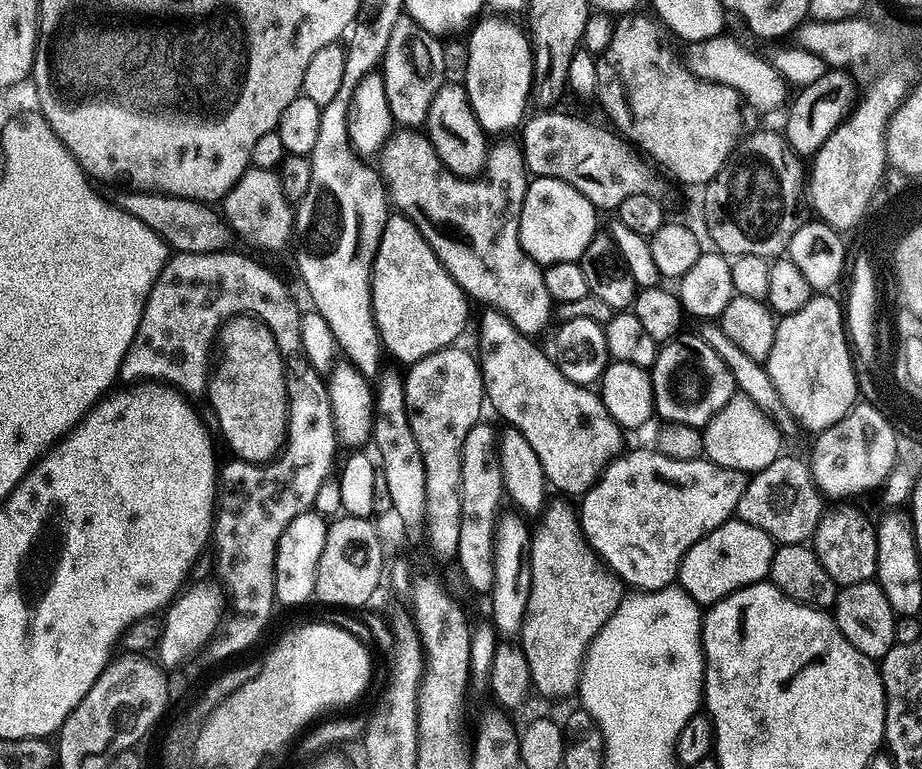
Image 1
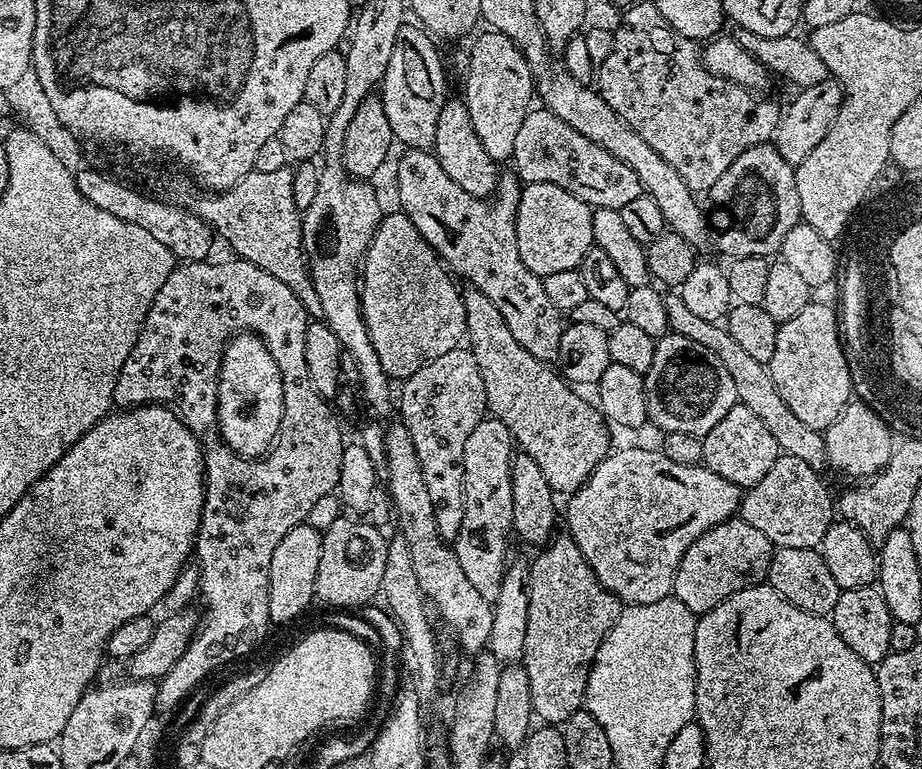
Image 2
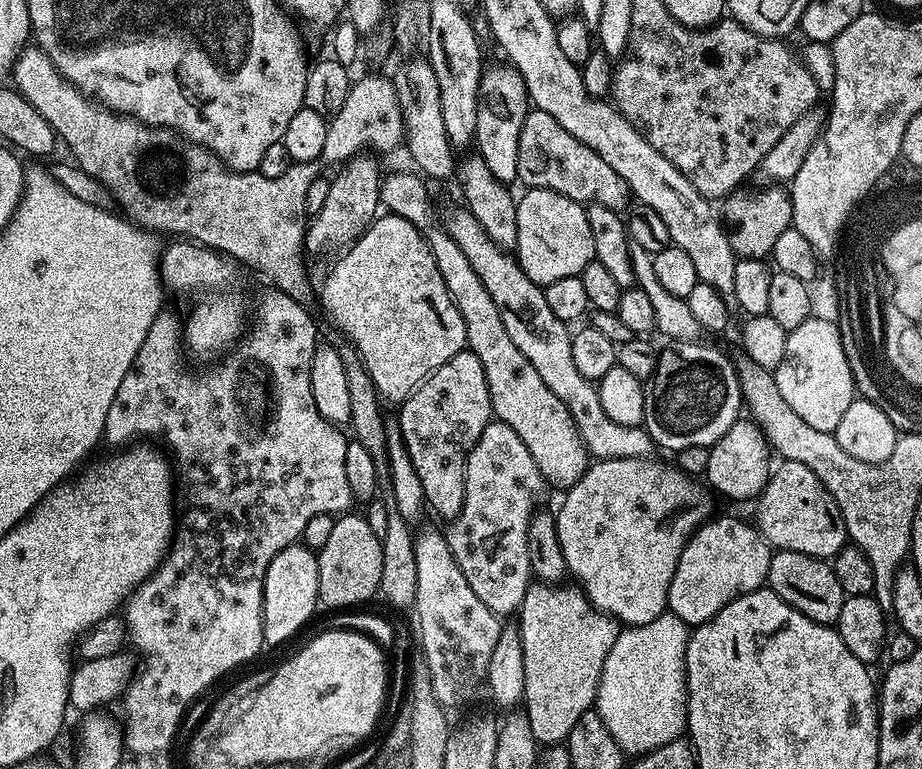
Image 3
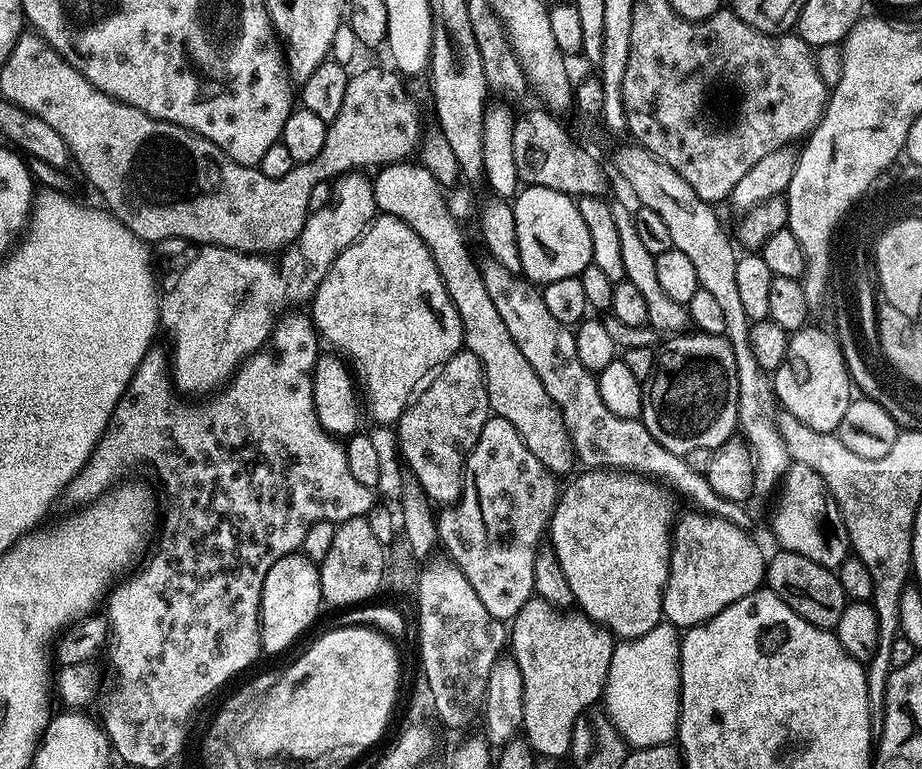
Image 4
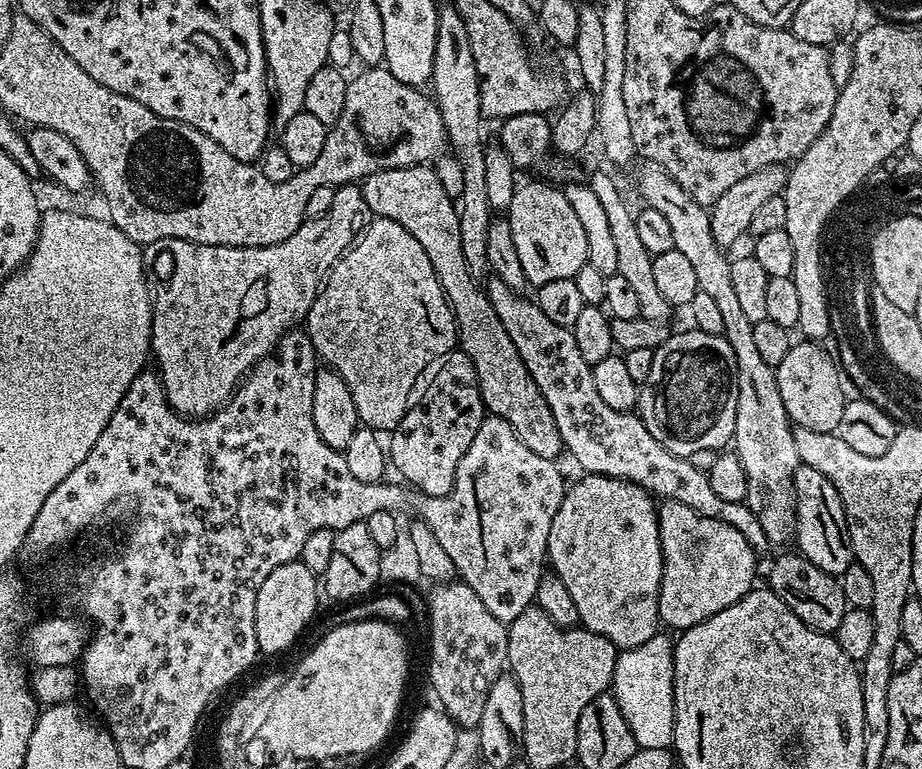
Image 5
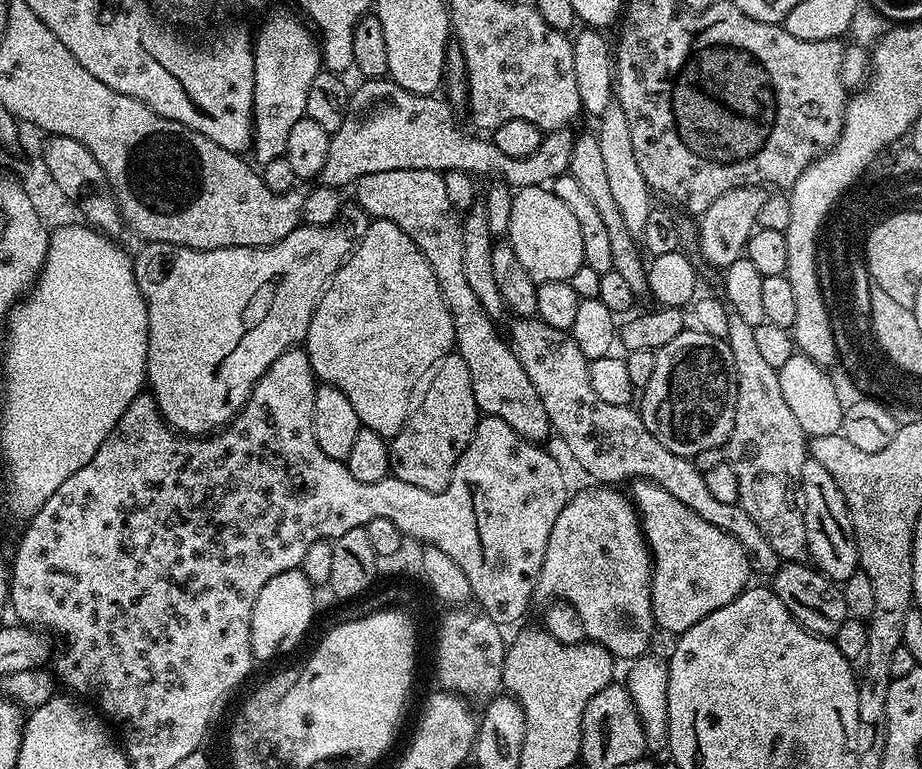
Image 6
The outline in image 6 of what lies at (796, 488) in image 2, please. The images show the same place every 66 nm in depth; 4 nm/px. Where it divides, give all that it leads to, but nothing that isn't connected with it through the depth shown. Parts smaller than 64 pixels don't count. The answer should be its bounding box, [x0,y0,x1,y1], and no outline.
[802,458,860,582]

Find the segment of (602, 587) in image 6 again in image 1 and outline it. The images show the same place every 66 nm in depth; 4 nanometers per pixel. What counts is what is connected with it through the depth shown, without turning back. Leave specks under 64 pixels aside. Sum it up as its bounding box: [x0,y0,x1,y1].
[578,448,749,592]

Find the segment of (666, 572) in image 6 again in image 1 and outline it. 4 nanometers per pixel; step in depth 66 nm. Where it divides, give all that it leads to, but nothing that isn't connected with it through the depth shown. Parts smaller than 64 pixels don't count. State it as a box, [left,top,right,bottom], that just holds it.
[679,519,777,606]

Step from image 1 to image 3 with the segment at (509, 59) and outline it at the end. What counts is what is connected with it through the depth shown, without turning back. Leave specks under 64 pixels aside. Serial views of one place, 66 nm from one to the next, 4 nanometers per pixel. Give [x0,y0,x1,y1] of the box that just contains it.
[475,66,530,185]

